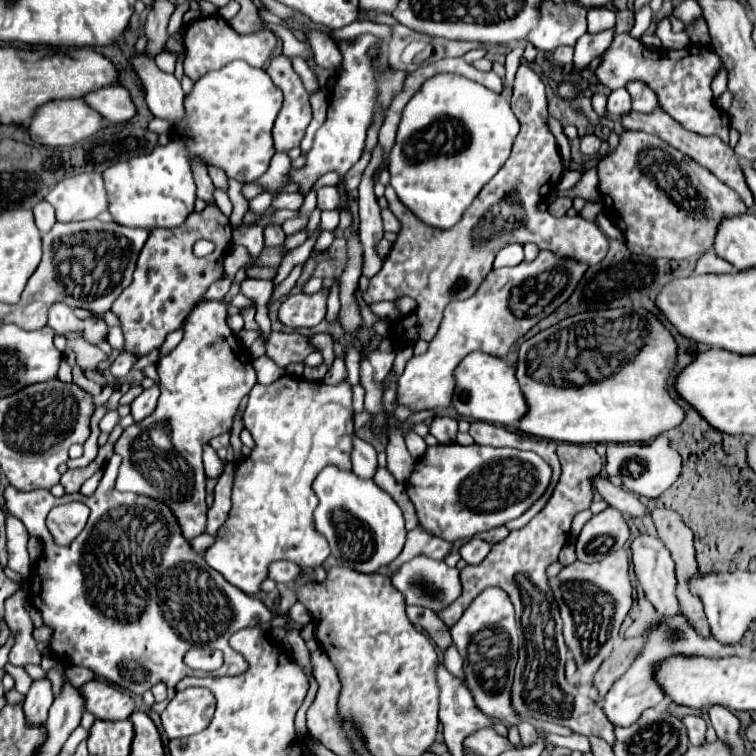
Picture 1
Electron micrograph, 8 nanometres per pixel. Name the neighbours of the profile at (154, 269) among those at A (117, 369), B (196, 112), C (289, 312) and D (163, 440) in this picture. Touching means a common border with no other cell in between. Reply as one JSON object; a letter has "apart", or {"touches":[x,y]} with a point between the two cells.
{"A":{"touches":[132,352]},"B":{"touches":[173,227]},"C":"apart","D":{"touches":[188,315]}}

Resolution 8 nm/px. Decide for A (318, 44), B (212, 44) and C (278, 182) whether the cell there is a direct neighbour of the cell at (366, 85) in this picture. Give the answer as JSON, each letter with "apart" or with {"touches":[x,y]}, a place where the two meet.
{"A":{"touches":[342,58]},"B":"apart","C":{"touches":[288,175]}}

